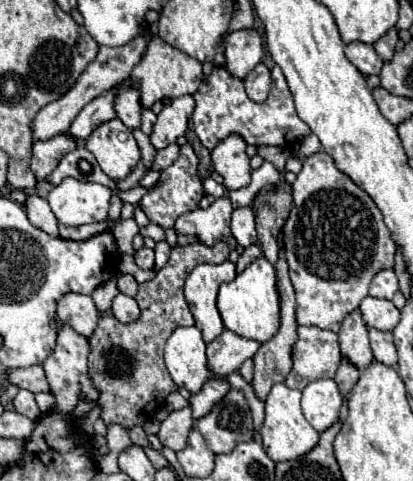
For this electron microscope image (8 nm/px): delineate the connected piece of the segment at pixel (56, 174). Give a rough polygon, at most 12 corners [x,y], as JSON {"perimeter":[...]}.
{"perimeter":[[85,145],[67,153],[47,177],[59,185],[65,177],[99,181],[117,191]]}

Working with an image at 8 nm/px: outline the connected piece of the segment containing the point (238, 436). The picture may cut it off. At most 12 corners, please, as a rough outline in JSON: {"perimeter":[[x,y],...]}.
{"perimeter":[[239,389],[197,419],[213,453],[255,439],[253,417]]}

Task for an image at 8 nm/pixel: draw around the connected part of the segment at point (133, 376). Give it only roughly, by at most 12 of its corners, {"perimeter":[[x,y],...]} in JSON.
{"perimeter":[[227,243],[177,245],[139,285],[139,321],[99,319],[89,377],[105,425],[143,425],[177,391],[167,337],[195,325],[183,283]]}

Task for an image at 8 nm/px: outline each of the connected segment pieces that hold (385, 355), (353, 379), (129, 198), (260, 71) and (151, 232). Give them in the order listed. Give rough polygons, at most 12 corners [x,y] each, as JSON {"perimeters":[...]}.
{"perimeters":[[[369,329],[375,361],[397,365],[391,333]],[[343,359],[335,375],[341,395],[347,395],[359,379],[359,369]],[[135,187],[121,191],[127,203],[139,203],[149,187]],[[259,63],[247,77],[251,101],[263,103],[271,89],[271,73]],[[151,222],[140,229],[143,237],[165,240],[164,230]]]}

